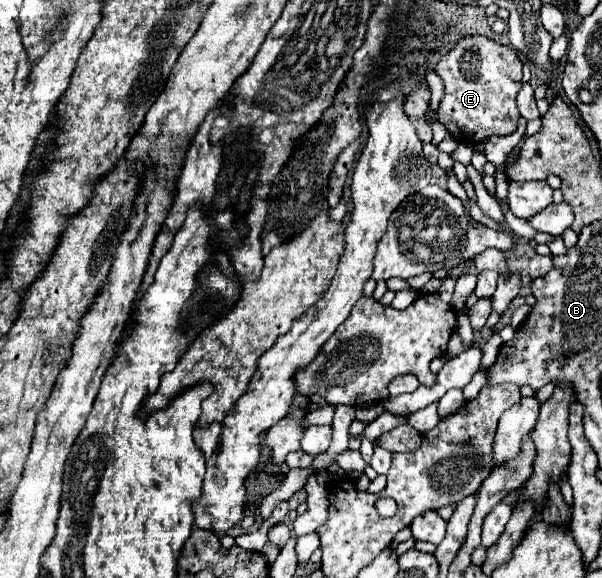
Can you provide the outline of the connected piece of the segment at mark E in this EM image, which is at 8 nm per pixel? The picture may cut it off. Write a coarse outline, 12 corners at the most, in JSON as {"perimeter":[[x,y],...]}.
{"perimeter":[[462,38],[436,64],[438,122],[464,144],[518,126],[518,52]]}

